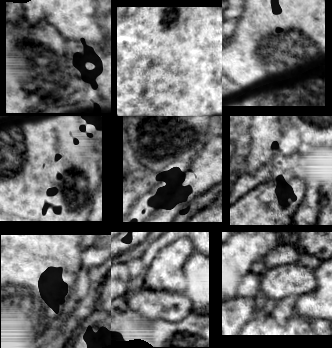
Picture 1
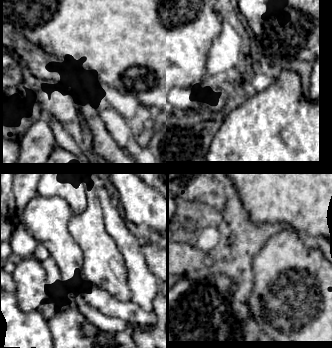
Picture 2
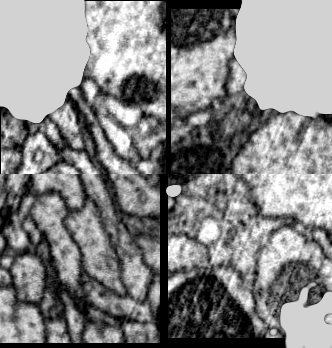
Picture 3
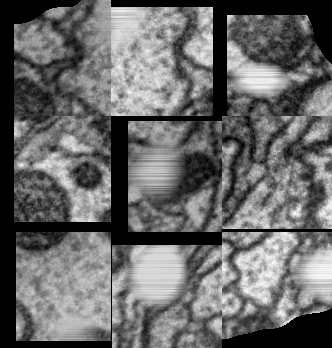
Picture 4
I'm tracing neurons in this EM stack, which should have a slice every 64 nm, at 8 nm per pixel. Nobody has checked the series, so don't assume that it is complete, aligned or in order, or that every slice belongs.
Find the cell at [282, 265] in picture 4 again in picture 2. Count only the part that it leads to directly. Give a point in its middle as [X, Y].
[48, 219]

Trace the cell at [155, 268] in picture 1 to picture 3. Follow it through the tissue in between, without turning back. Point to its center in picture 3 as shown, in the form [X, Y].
[57, 174]

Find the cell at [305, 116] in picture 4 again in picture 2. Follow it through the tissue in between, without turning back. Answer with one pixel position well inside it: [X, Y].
[101, 253]

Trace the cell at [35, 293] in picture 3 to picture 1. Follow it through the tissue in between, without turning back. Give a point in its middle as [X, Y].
[286, 280]

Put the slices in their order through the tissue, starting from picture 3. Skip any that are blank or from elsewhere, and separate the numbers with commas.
3, 2, 1, 4

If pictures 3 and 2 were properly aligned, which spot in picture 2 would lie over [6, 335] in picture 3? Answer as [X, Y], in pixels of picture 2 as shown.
[13, 340]

